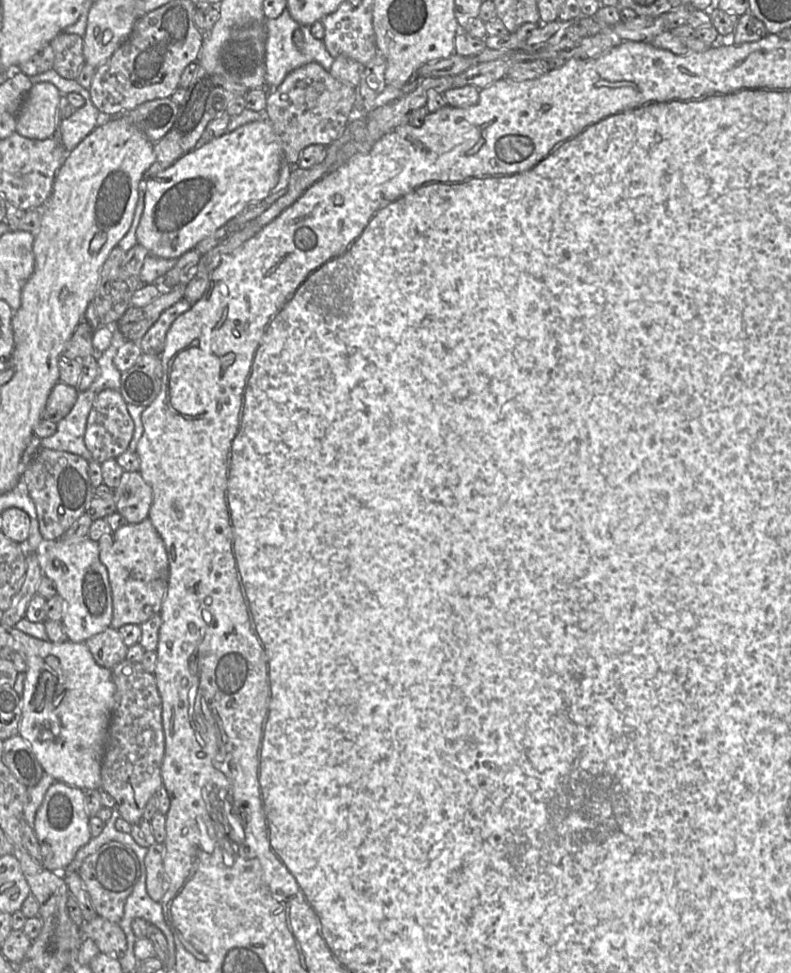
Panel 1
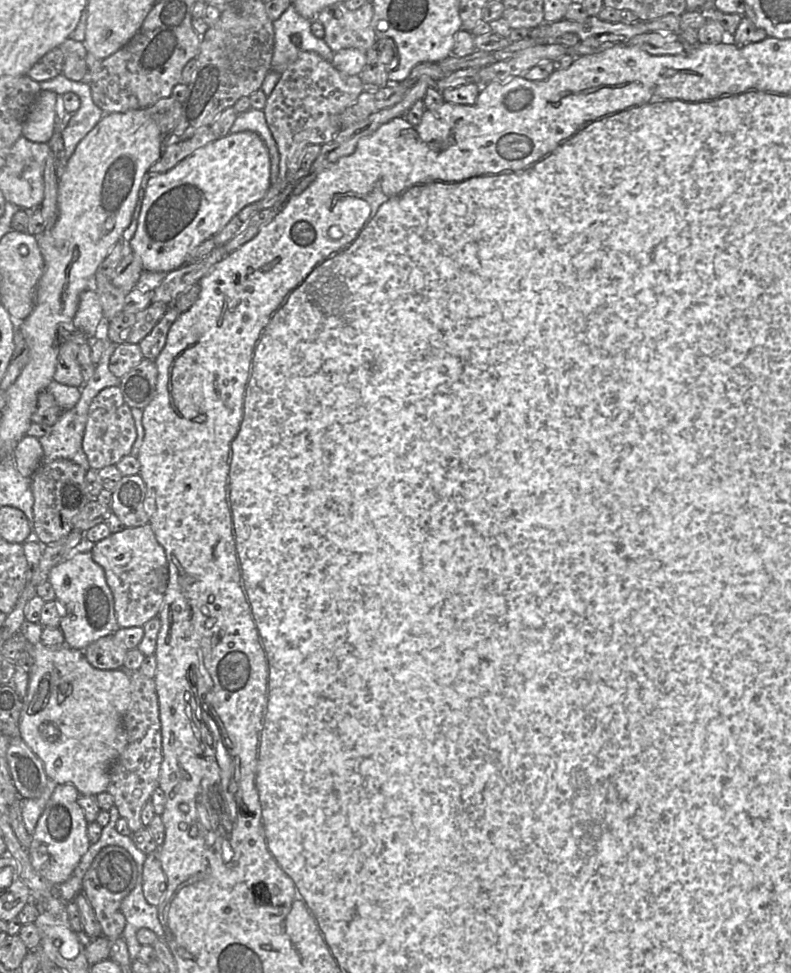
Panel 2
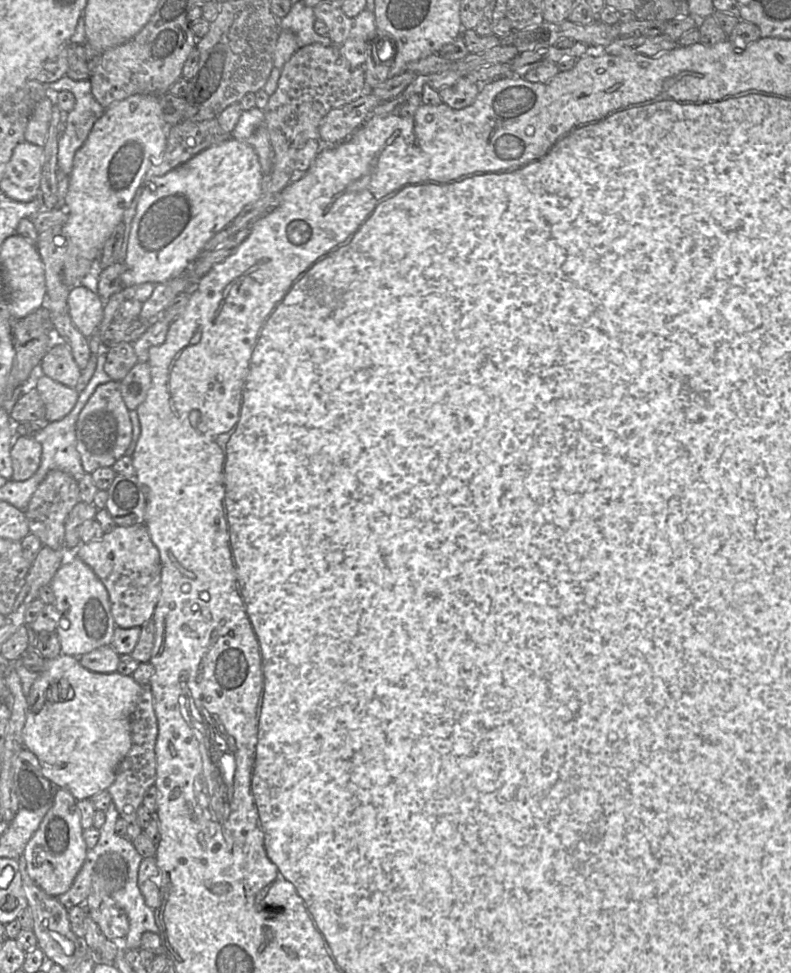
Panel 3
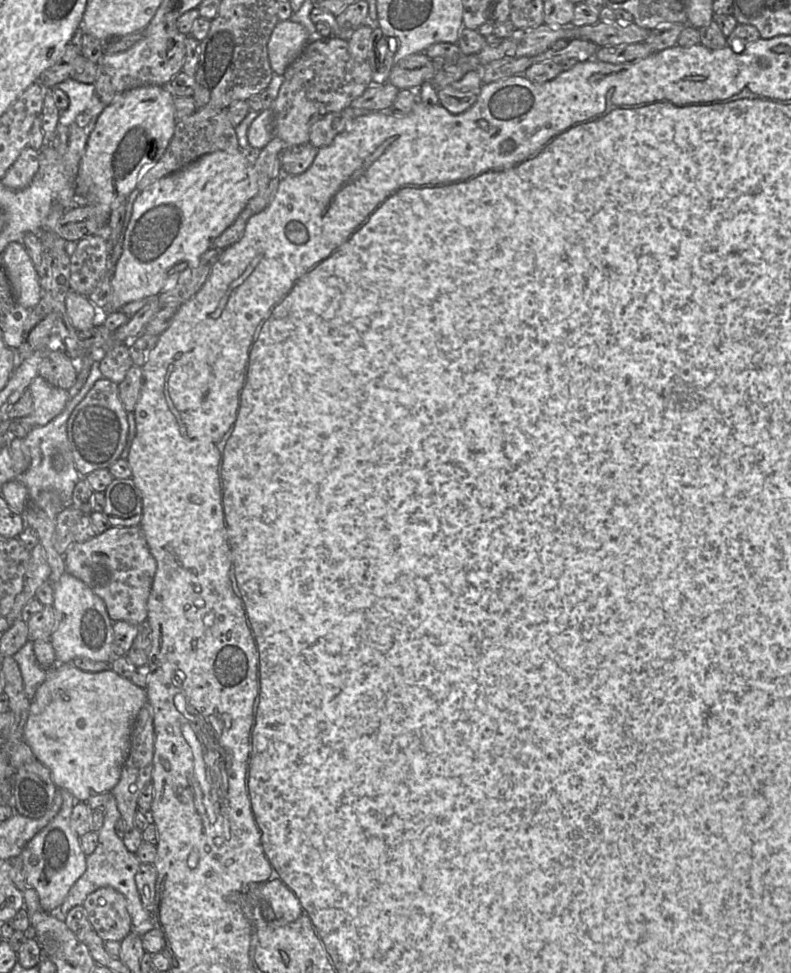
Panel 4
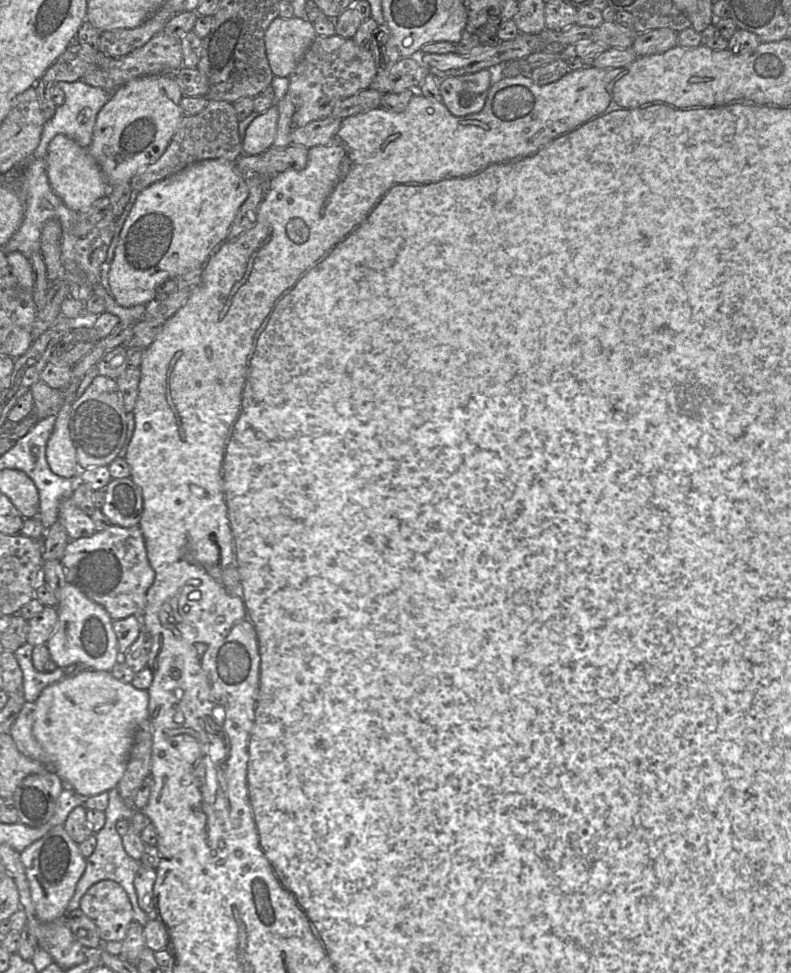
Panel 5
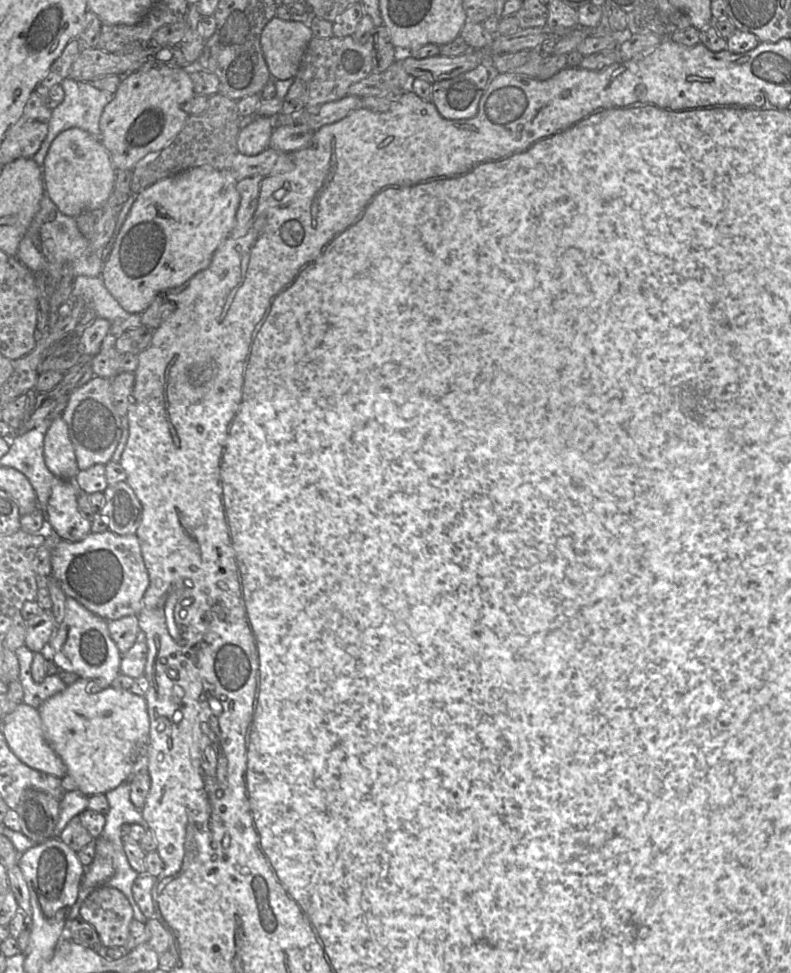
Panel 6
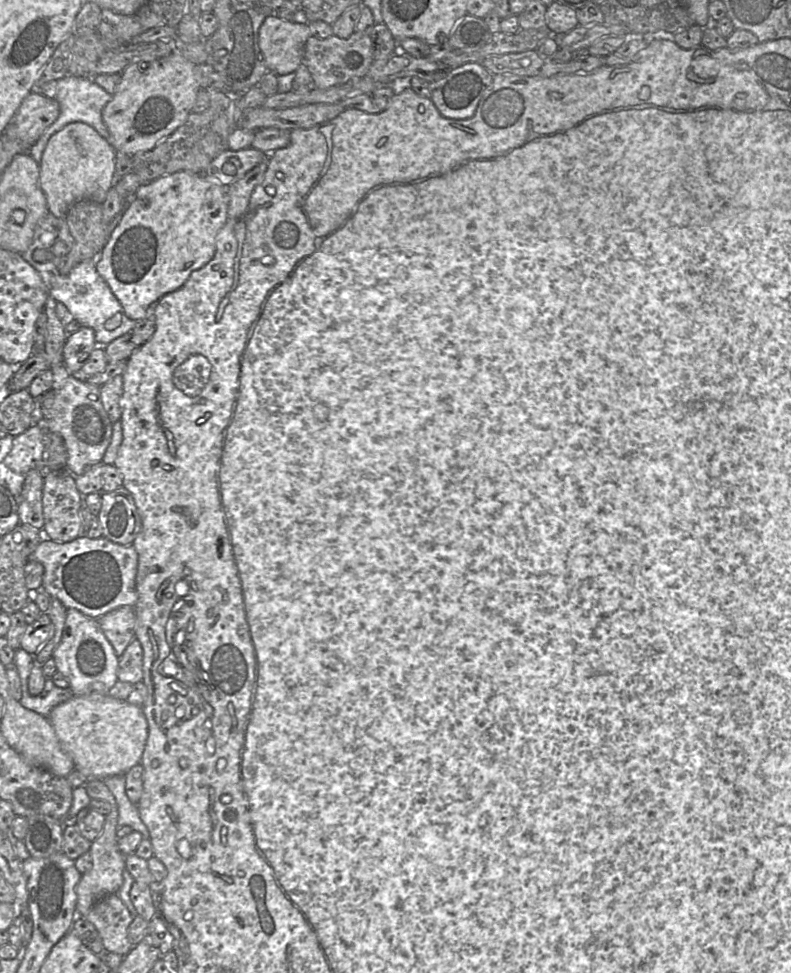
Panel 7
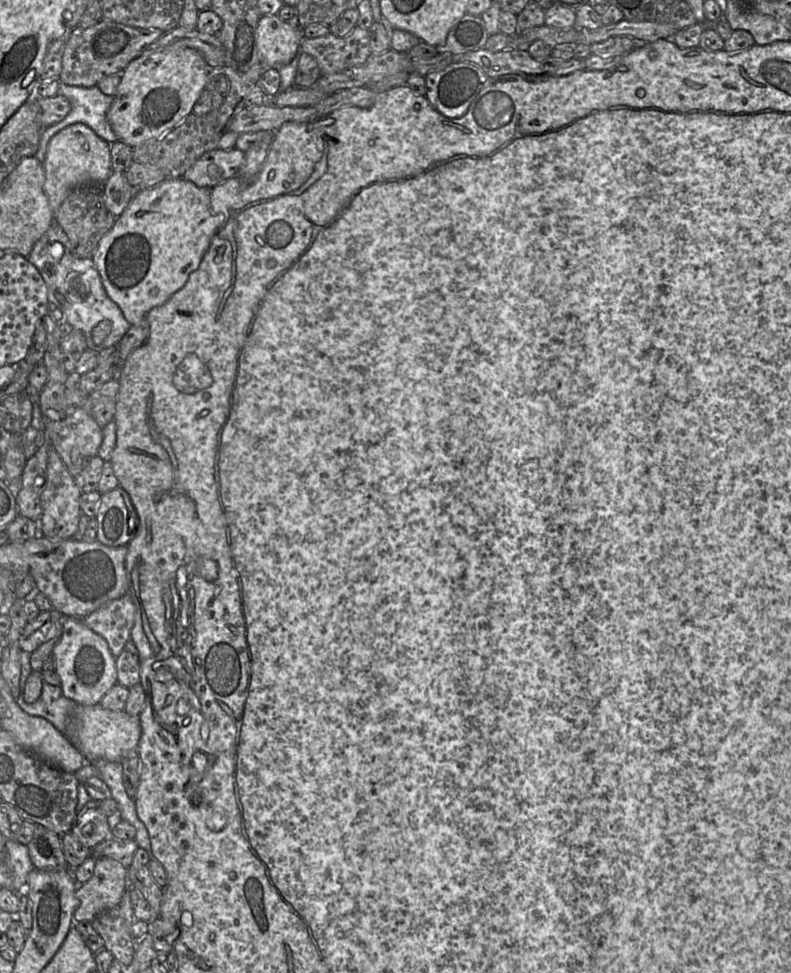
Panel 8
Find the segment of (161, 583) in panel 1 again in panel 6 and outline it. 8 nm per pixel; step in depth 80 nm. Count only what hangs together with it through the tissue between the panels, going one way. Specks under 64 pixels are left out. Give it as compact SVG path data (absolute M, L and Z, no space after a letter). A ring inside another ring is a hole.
M108 529L103 533L90 533L77 542L60 541L52 551L51 576L59 583L67 597L75 599L87 610L105 620L120 619L128 615L137 616L150 583L136 534L122 536Z

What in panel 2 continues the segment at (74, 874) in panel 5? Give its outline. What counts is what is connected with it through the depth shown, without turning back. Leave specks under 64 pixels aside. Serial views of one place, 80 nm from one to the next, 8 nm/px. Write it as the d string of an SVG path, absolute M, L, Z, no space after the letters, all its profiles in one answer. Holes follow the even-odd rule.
M71 784L57 785L32 834L28 849L31 865L39 875L54 885L68 880L91 845L87 834L88 822L78 804L80 796Z

